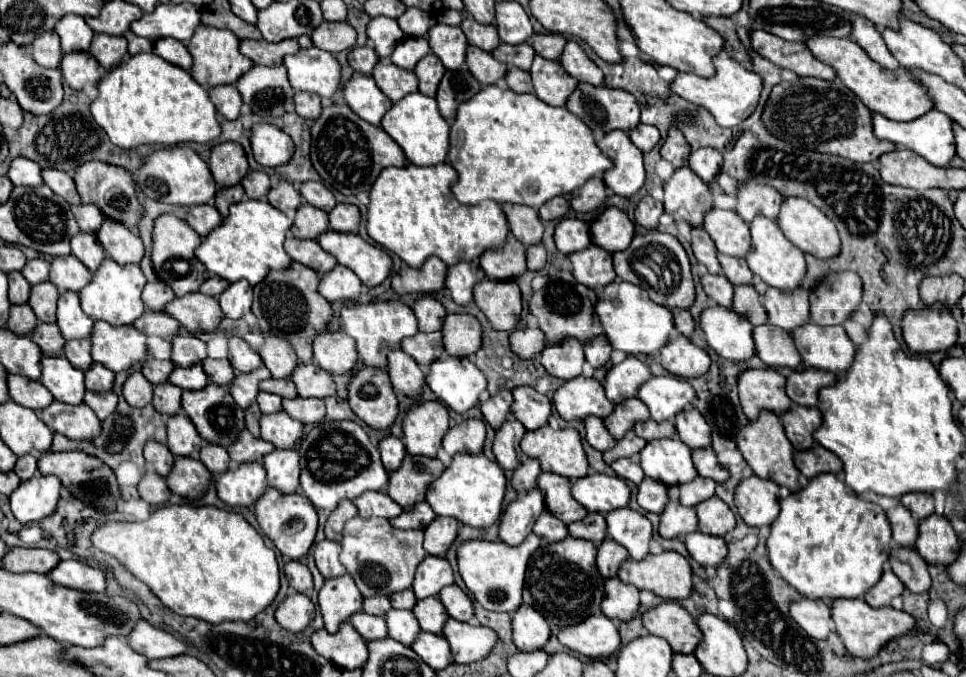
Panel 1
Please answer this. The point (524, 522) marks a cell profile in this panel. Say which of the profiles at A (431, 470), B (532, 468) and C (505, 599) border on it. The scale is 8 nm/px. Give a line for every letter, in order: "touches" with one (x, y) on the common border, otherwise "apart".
A: apart
B: touches (528, 491)
C: touches (515, 545)

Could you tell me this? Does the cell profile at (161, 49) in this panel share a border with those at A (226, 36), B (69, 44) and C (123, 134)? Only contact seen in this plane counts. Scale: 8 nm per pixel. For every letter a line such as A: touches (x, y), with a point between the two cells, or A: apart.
A: touches (190, 54)
B: apart
C: touches (171, 63)

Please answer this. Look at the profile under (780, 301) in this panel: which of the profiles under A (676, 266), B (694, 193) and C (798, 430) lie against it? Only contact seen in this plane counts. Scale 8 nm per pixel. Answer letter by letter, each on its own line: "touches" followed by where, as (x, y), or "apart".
A: apart
B: apart
C: apart

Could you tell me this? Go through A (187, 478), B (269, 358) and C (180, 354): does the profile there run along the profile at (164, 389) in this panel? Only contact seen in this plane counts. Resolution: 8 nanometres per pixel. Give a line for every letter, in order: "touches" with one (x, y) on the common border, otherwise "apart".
A: apart
B: apart
C: apart

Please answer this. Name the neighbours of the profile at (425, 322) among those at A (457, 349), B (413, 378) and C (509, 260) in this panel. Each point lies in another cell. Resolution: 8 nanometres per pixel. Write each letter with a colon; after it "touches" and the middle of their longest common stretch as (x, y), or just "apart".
A: touches (443, 321)
B: apart
C: apart

